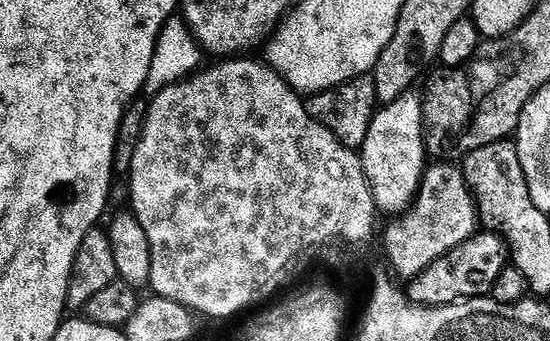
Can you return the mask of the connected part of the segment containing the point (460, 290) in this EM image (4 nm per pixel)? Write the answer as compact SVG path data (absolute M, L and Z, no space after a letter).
M477 233L471 239L462 241L446 257L440 257L430 269L407 284L409 303L418 307L444 307L463 300L487 296L498 277L510 263L510 251L505 240L496 233Z

